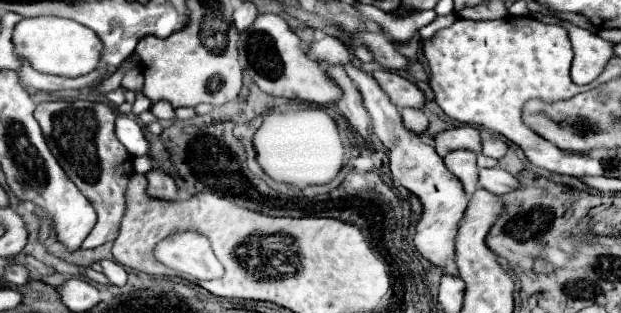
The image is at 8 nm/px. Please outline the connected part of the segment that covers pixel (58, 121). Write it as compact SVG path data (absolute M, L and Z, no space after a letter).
M43 101L35 109L35 119L39 121L45 141L67 177L79 187L79 191L97 211L97 225L87 237L89 247L115 241L125 209L127 181L133 173L133 163L127 157L127 149L113 133L117 119L115 111L105 103L93 101Z

